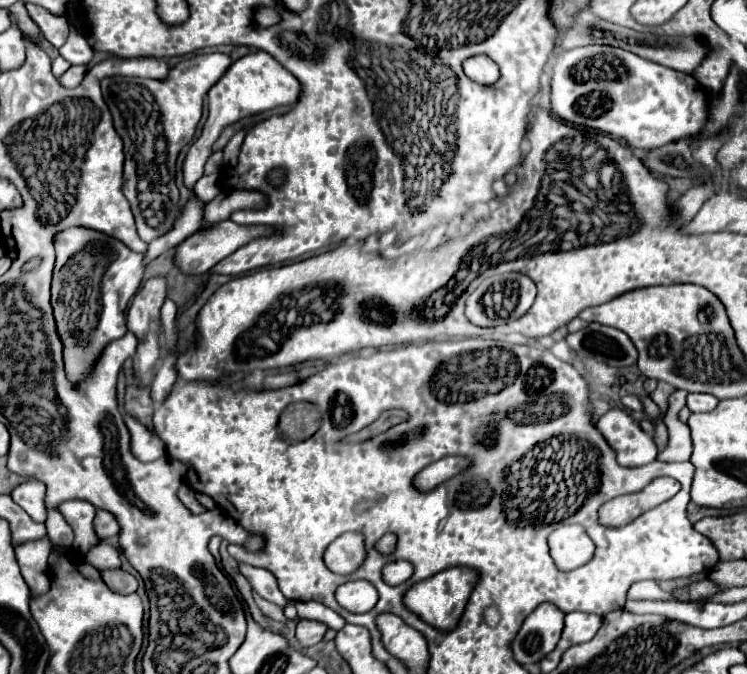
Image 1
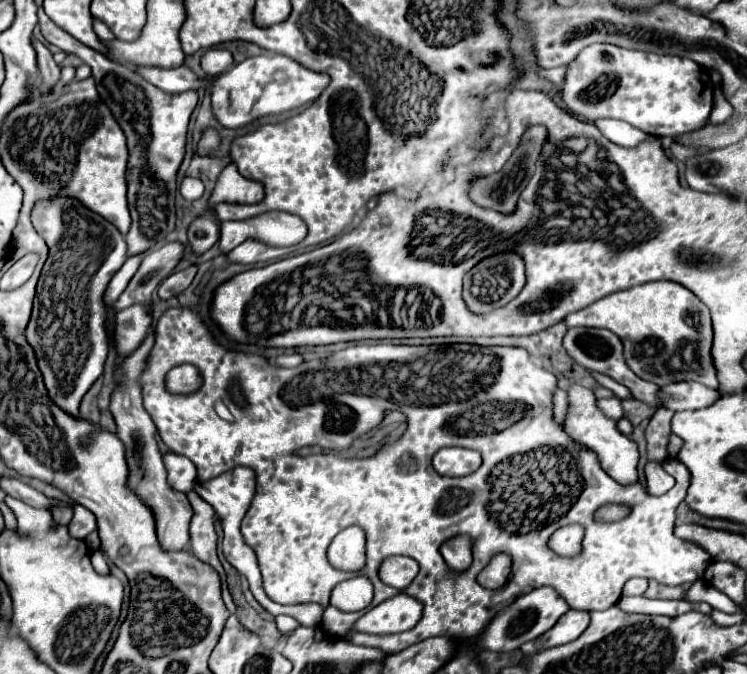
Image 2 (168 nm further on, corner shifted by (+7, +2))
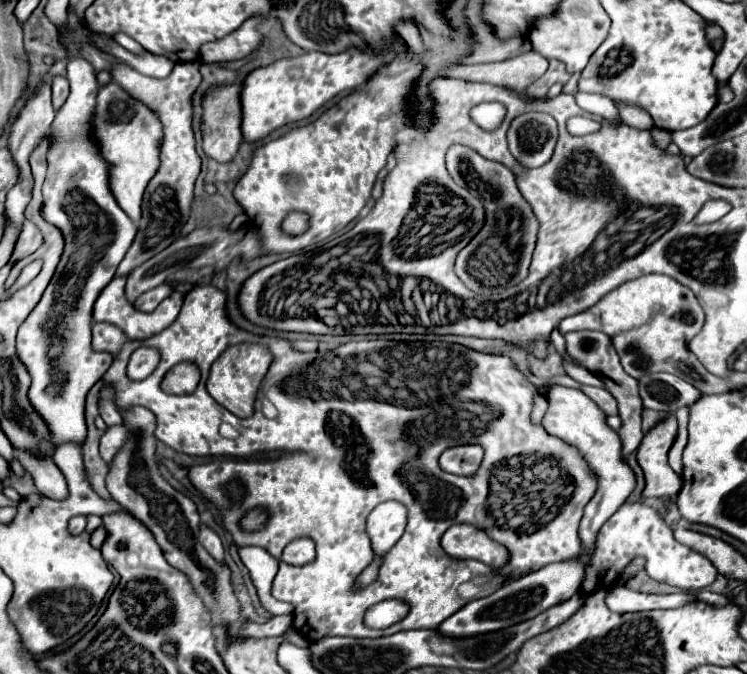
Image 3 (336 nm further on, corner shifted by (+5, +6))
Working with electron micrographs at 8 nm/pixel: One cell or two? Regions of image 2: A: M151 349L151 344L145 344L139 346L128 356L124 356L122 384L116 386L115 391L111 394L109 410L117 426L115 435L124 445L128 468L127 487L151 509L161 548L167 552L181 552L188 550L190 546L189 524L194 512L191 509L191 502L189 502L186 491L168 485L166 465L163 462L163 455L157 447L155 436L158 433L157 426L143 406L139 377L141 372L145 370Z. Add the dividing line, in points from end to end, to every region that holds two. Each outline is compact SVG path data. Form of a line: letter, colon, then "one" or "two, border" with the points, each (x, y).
A: one

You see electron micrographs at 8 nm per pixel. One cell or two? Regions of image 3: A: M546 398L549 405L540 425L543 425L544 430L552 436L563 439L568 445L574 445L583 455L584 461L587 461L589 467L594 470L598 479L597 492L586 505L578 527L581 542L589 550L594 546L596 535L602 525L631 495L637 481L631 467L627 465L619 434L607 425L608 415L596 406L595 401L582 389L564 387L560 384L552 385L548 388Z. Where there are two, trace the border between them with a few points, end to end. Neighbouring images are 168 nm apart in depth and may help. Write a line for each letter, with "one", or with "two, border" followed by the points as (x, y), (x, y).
A: one

